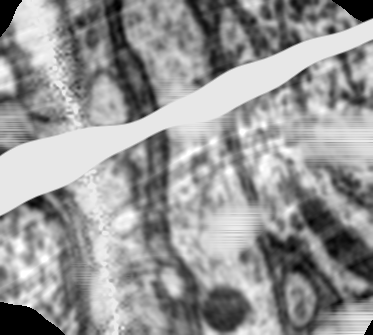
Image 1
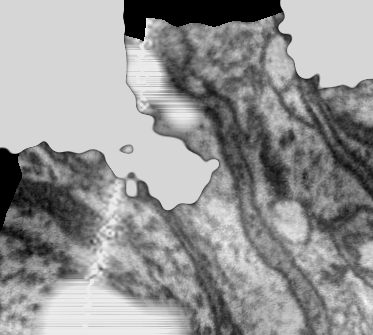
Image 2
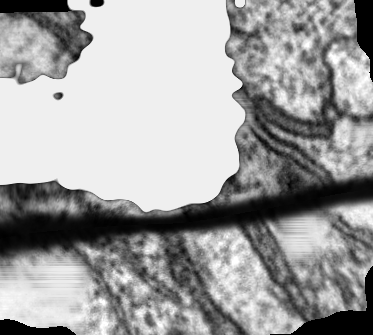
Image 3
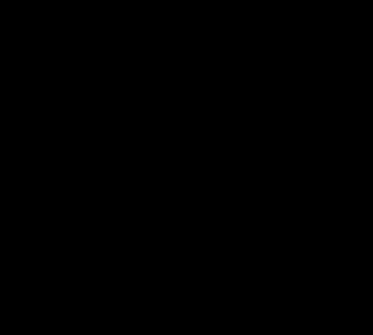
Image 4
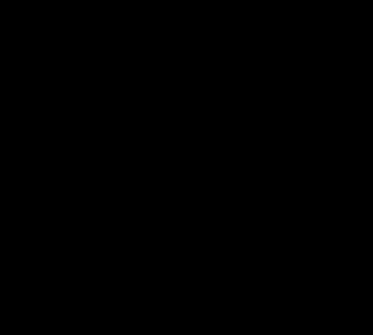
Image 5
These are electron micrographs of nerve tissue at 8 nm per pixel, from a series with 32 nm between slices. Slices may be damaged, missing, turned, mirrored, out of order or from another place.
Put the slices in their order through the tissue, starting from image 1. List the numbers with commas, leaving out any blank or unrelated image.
1, 2, 3

